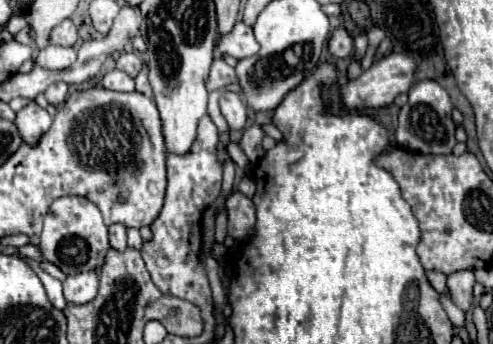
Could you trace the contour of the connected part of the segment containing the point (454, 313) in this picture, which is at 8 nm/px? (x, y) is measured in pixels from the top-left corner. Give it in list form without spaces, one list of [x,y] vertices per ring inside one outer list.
[[[440,296],[440,302],[442,302],[448,318],[452,320],[452,324],[454,326],[464,326],[464,312],[450,298],[446,298],[446,296]]]

